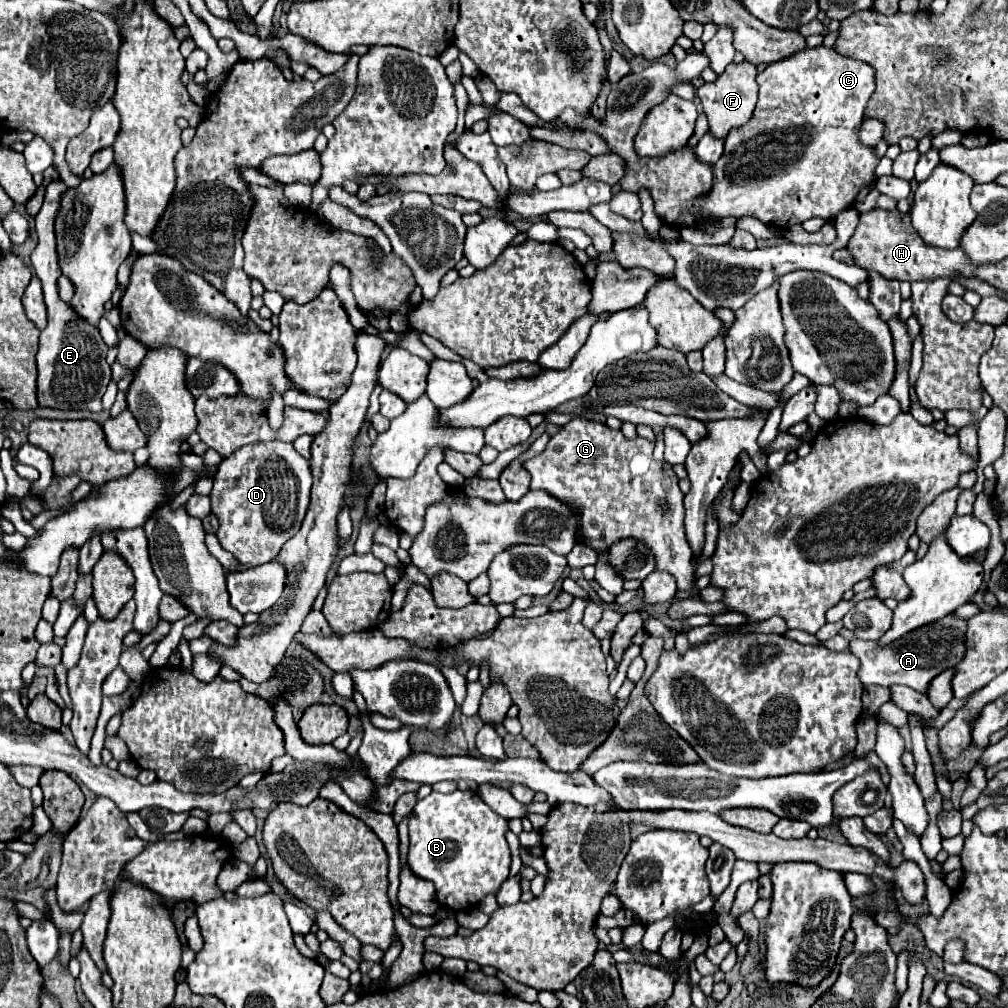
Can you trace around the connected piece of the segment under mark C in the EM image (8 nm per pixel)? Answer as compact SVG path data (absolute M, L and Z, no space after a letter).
M818 46L806 48L778 64L770 64L758 74L758 86L760 94L752 118L744 126L732 128L726 136L724 154L714 164L714 188L702 196L702 202L698 200L696 208L702 214L720 218L748 214L766 226L788 230L808 218L818 216L828 220L854 206L858 192L870 182L880 162L874 156L874 148L866 148L858 142L864 108L874 92L874 68L866 62L850 60L834 52L834 48Z

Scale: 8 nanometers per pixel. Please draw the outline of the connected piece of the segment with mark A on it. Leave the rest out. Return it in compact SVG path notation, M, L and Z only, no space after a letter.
M946 616L928 624L926 628L918 628L918 632L908 632L906 636L882 646L876 640L850 640L848 650L860 660L858 676L864 686L894 686L904 684L918 692L926 692L930 680L940 672L952 668L962 660L964 654L964 638L966 638L966 620L958 620Z

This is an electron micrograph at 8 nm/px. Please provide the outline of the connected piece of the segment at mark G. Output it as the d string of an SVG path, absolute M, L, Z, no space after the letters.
M574 418L562 426L548 442L546 450L540 455L526 460L522 465L532 474L532 490L546 490L562 504L566 504L576 516L580 516L576 542L590 546L596 552L604 552L614 542L632 538L642 542L656 560L656 570L668 570L678 582L678 590L688 590L694 586L694 564L692 548L684 532L684 494L678 488L678 478L672 470L672 464L656 462L652 456L654 442L636 436L634 440L626 438L622 430L612 430L606 424L592 422L586 418Z

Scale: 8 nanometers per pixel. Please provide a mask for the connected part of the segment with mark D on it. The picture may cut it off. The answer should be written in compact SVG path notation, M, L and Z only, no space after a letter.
M280 440L266 444L256 442L224 458L222 464L218 466L218 476L214 478L214 488L210 492L212 512L218 518L216 538L220 546L236 558L242 570L270 562L272 558L278 556L282 546L300 530L310 502L310 488L312 488L310 460L302 458L290 442Z

